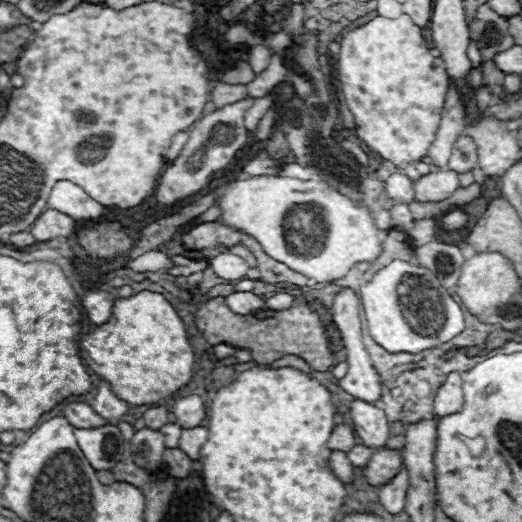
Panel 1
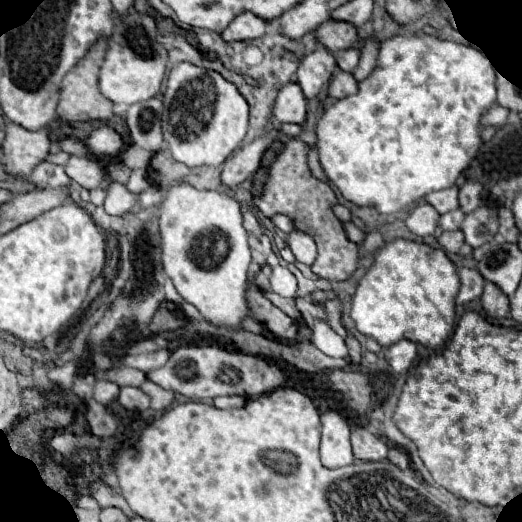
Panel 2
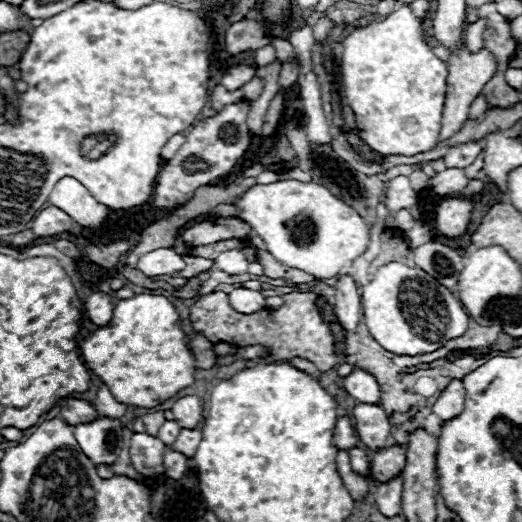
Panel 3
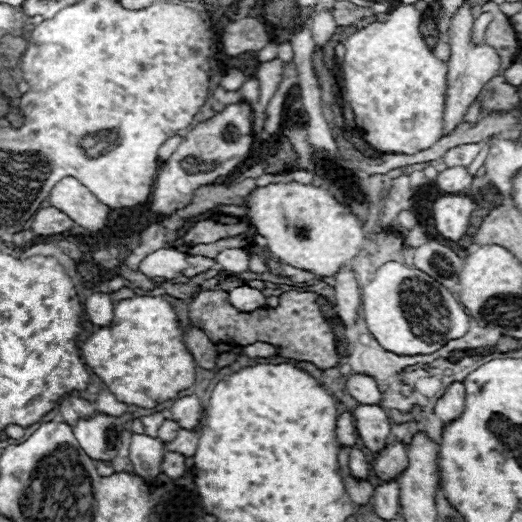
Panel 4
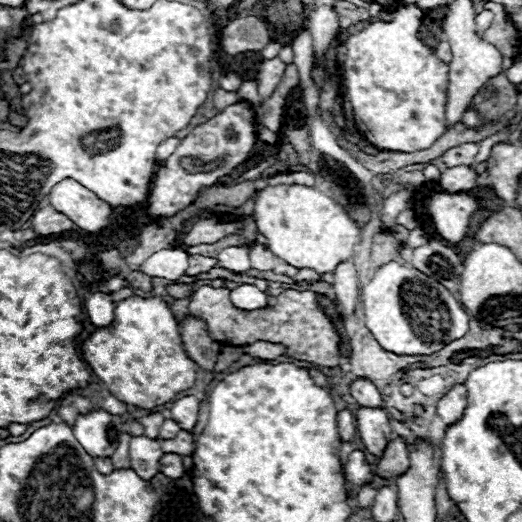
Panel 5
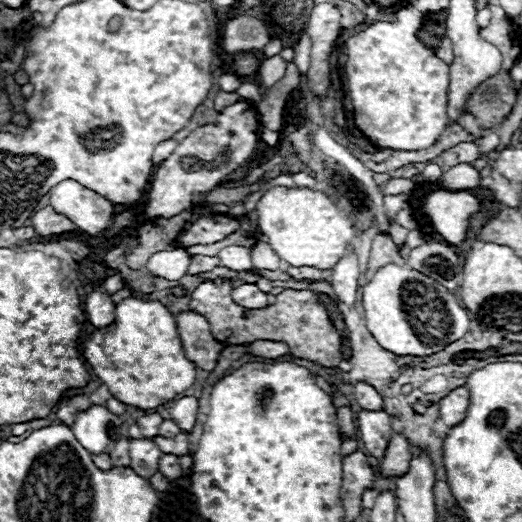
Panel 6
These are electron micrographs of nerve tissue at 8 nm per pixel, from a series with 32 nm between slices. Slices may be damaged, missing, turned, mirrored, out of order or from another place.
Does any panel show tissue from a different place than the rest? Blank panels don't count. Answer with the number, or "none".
none

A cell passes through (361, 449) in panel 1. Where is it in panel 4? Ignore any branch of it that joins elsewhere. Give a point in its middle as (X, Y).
(359, 468)

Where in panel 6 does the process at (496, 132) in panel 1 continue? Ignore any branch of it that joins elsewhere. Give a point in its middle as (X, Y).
(515, 165)

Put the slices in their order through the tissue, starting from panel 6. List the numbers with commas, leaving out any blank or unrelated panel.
6, 5, 4, 3, 2, 1

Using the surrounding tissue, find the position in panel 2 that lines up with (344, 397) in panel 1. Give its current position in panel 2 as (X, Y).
(311, 110)

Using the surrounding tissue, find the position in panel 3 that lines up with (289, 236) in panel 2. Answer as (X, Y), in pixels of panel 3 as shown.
(262, 298)

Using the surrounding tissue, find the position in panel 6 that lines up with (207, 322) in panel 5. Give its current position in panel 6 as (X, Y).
(207, 322)

